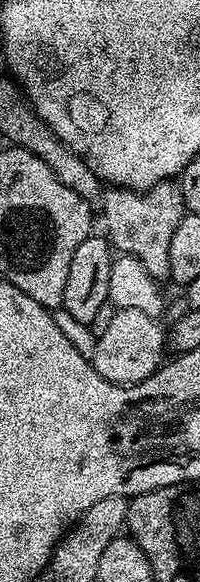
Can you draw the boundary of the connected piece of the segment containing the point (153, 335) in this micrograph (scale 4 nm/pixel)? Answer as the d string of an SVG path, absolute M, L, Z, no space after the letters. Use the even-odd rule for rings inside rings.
M119 309L114 321L106 328L106 333L96 336L96 348L91 357L94 369L106 377L106 381L121 385L141 383L162 366L166 351L166 331L154 317L139 309ZM161 358L161 359L160 359Z

